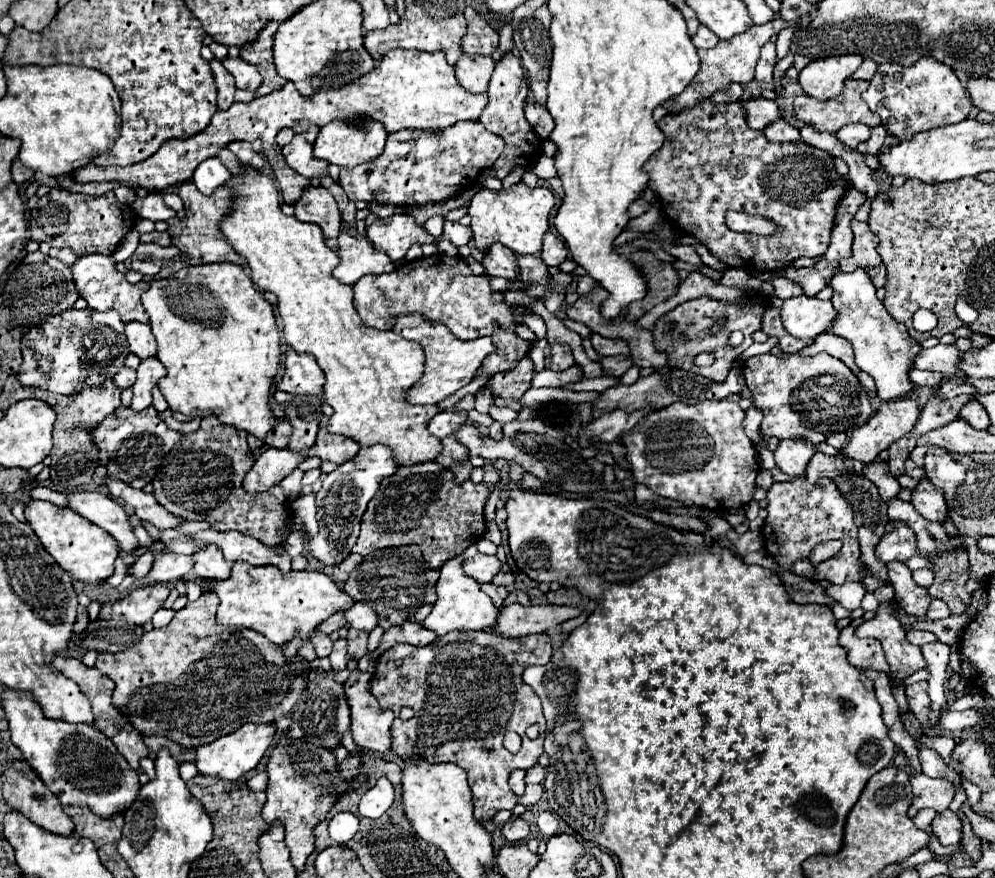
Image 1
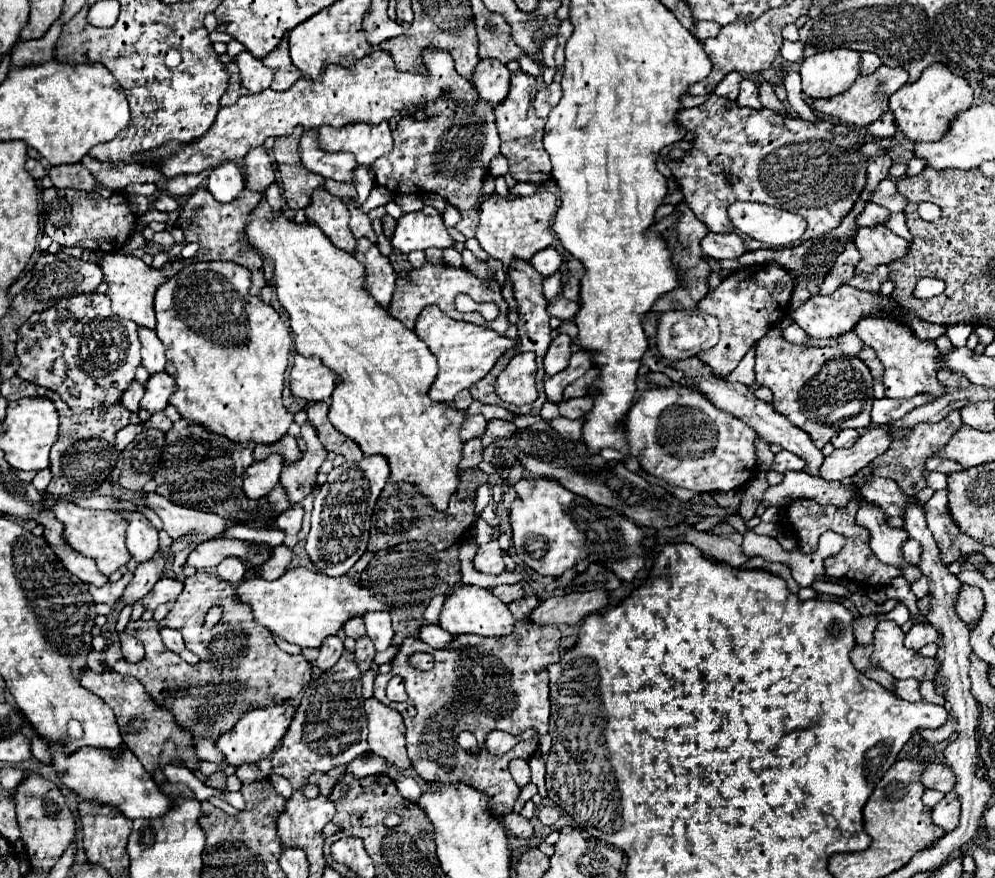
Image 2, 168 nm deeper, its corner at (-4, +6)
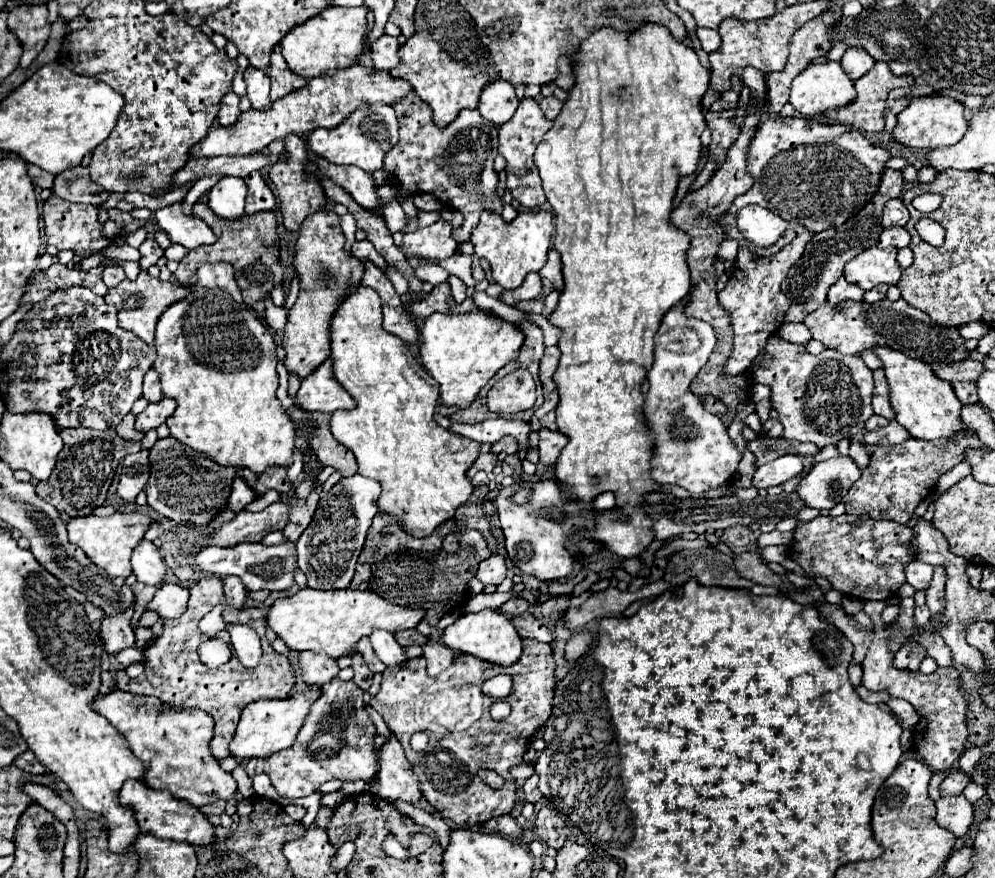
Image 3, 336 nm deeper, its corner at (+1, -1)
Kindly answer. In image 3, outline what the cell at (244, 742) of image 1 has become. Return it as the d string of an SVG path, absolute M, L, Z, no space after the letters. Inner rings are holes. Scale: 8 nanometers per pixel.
M308 688L304 692L296 692L284 700L276 700L276 698L262 698L258 702L252 702L244 708L238 730L234 740L230 742L230 750L232 756L236 756L238 760L248 760L252 756L256 758L268 758L274 752L280 752L284 748L290 748L296 740L298 730L304 724L304 718L310 712L310 704L314 704L314 700L318 700L320 696L320 688Z

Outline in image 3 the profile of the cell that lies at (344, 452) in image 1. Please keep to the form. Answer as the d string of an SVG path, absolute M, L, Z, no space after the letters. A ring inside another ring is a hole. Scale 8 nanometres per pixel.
M314 412L312 420L316 424L312 438L310 438L310 446L314 450L314 454L318 456L318 460L326 466L332 466L334 470L340 470L342 476L354 476L358 470L356 458L352 458L352 452L342 446L340 442L334 440L332 432L330 432L330 414L326 412Z

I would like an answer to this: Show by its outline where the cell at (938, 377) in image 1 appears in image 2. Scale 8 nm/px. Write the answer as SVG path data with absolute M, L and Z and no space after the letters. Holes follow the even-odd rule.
M939 371L939 373L937 373L937 377L939 377L939 383L941 383L945 389L969 387L967 377L963 377L963 375L959 375L959 373L951 373L951 371Z

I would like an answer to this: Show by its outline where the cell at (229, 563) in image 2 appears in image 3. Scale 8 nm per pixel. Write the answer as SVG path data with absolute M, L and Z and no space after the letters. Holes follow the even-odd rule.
M226 576L224 578L224 604L232 608L246 608L246 588L238 576Z

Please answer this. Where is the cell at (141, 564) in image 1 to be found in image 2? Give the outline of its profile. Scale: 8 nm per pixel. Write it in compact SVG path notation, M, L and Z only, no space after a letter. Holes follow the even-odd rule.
M125 573L119 581L115 583L107 583L103 587L95 587L94 585L89 585L88 591L93 597L94 603L107 603L107 605L115 605L123 593L123 589L127 587L127 583L131 581L133 573Z

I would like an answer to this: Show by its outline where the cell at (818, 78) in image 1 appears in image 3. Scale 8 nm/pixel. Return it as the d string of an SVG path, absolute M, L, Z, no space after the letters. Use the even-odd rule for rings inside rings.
M826 62L826 64L810 64L802 74L798 74L792 82L790 90L790 104L796 108L798 116L812 118L816 114L824 114L826 110L838 110L846 104L856 100L854 82L844 74L840 62Z

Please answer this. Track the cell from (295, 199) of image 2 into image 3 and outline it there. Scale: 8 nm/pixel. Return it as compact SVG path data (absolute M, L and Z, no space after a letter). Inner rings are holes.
M290 134L286 136L286 152L290 156L288 162L276 162L270 170L270 180L272 184L276 186L276 194L278 194L278 208L280 208L280 214L282 214L282 220L284 220L284 226L286 230L290 232L298 232L302 222L324 208L326 204L326 196L324 196L324 190L322 186L318 184L318 180L314 180L314 176L306 176L304 172L304 166L308 164L308 158L306 158L306 148L304 148L304 142Z

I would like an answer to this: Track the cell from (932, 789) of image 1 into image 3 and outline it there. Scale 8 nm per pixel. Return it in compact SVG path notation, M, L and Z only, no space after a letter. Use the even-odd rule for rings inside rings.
M954 772L950 774L942 784L940 784L940 794L942 796L952 796L952 794L962 794L962 790L970 784L970 776L966 776L964 772Z

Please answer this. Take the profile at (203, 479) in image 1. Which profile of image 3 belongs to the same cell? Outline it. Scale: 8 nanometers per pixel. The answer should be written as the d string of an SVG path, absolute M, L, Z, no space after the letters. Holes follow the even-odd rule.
M172 436L158 440L150 450L150 480L144 488L148 506L174 522L206 524L222 508L226 508L236 468L224 468L208 460L204 454L192 452L192 448L174 440Z

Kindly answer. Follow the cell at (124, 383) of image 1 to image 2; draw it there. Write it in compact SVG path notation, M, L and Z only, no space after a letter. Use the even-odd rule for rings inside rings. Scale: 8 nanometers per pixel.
M133 381L133 383L129 385L129 389L125 389L125 393L123 393L123 397L121 397L121 403L123 403L129 411L137 411L143 393L145 393L145 387L143 387L139 381Z

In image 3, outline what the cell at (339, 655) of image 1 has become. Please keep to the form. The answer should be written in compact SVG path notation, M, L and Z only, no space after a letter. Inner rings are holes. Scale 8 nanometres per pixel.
M334 678L322 690L324 692L318 700L324 706L330 704L330 708L318 708L314 702L304 726L298 732L296 744L282 752L276 752L264 764L264 774L268 774L272 786L280 796L286 798L310 796L320 784L328 780L370 782L378 772L376 756L374 756L376 726L372 724L372 718L364 710L364 700L362 700L364 692L354 682L342 682L338 678ZM316 714L322 716L322 722L316 718Z

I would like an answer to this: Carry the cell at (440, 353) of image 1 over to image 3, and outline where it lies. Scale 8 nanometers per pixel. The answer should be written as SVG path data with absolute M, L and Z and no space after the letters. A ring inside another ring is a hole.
M486 310L466 314L432 314L420 328L422 366L440 384L444 406L468 408L488 380L508 362L518 358L524 334L518 324L502 320Z

